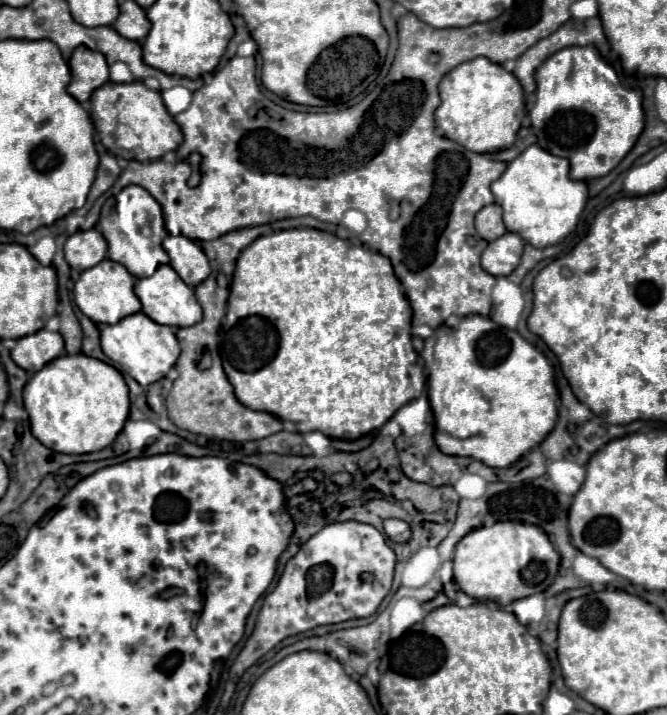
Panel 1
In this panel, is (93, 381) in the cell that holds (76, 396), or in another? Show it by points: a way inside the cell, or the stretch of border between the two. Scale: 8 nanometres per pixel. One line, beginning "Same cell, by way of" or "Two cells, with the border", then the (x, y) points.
Same cell, by way of (79, 397)

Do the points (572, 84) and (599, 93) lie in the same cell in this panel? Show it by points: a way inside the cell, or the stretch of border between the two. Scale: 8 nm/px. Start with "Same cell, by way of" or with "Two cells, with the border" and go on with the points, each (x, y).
Same cell, by way of (585, 92)

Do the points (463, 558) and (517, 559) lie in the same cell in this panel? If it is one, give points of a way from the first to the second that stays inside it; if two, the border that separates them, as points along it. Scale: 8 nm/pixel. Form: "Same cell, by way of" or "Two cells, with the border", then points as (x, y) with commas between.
Same cell, by way of (489, 549)

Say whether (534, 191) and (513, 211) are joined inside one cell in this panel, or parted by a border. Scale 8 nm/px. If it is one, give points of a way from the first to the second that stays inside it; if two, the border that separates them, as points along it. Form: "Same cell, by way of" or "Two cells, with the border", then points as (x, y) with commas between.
Same cell, by way of (524, 200)

